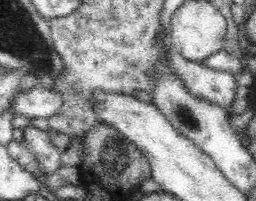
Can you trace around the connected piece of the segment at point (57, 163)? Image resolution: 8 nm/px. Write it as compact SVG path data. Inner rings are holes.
M30 123L23 129L22 143L34 154L44 175L52 175L62 166L61 151L52 143L47 131L38 129Z

